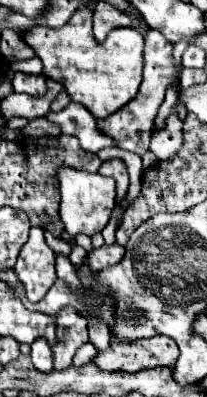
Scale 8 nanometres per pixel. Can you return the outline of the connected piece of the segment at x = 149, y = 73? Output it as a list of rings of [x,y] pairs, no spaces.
[[[148,31],[146,43],[144,43],[144,79],[142,79],[140,91],[120,111],[116,111],[106,120],[97,120],[99,130],[112,139],[116,139],[116,143],[120,143],[120,149],[142,155],[148,149],[154,117],[158,113],[160,103],[164,101],[164,91],[176,75],[178,75],[178,69],[174,67],[174,61],[172,61],[172,43],[164,39],[158,31]]]

